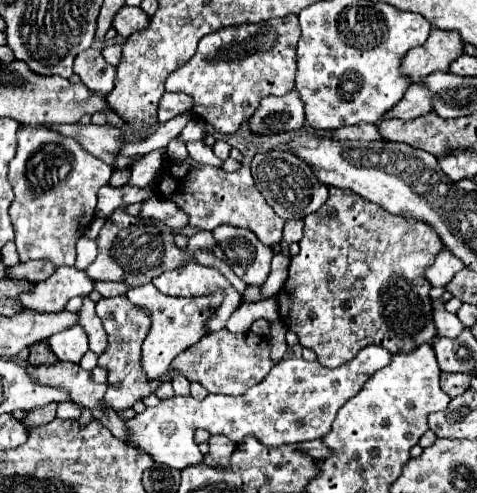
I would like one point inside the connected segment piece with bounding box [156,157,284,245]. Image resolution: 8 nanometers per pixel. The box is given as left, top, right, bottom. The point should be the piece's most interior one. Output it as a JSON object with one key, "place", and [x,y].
{"place":[211,197]}

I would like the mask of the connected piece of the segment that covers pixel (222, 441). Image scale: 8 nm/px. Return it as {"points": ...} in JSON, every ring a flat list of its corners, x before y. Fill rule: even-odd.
{"points":[[210,437,210,453,204,457,204,463,208,465,222,465,222,467,228,467,230,463,230,457,234,453,234,443,228,439,228,437]]}

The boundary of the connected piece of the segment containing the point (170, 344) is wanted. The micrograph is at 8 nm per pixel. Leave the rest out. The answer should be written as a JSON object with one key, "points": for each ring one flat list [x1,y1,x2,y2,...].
{"points":[[152,283,142,285,142,287,130,287,126,297,136,307,144,307,150,311,152,329,142,345,142,367,150,379,158,379,160,375,164,375,166,369,170,367,170,361,178,353,186,351,190,345,198,343,206,335,206,321,214,315,214,311,222,303,222,293,212,293,208,297,180,299,180,297,162,295,158,289,154,289]]}

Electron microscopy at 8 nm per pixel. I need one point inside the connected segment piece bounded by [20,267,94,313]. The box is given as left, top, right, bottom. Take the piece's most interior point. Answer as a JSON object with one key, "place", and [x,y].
{"place":[50,296]}

